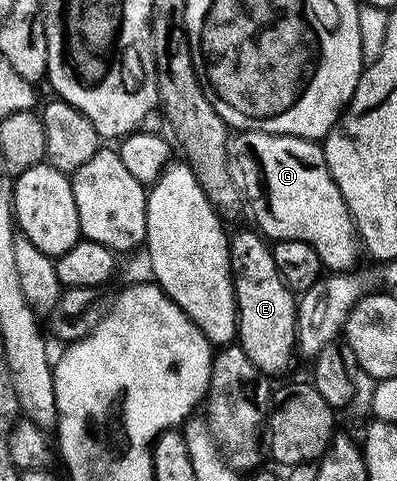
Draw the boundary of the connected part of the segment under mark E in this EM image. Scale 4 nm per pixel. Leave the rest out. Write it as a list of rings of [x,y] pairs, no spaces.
[[[256,229],[241,230],[236,235],[235,233],[229,240],[229,263],[233,269],[233,287],[235,288],[235,300],[237,301],[237,338],[239,344],[243,348],[243,352],[247,352],[247,356],[251,356],[251,364],[255,364],[255,368],[261,371],[262,375],[270,376],[269,374],[281,374],[293,362],[293,354],[295,358],[295,351],[297,350],[297,303],[298,299],[295,297],[292,290],[285,287],[285,282],[279,276],[279,272],[275,268],[275,260],[273,259],[272,249],[267,245],[266,239],[262,237]]]

